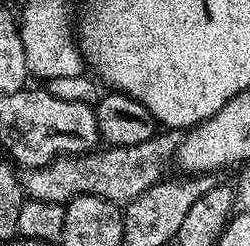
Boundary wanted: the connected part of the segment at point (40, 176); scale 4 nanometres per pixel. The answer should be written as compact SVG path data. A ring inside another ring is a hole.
M161 130L147 142L135 146L109 146L102 150L83 152L75 156L58 156L41 168L30 168L20 177L25 195L30 200L68 204L77 196L98 196L112 204L124 206L139 198L143 190L155 186L174 163L181 136L173 130Z

